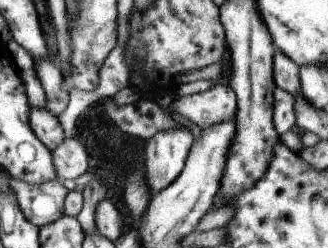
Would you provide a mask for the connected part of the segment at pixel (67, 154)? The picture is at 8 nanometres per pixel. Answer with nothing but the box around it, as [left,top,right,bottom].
[51,138,88,180]

